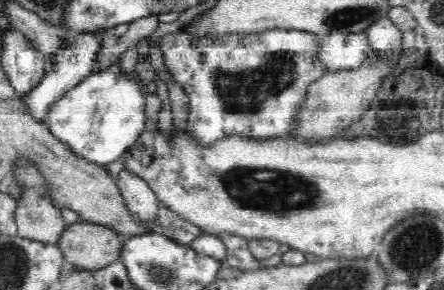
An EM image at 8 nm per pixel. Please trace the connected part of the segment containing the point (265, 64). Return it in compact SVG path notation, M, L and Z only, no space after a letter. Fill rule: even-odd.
M273 27L243 34L235 31L235 34L225 34L223 38L213 34L199 36L203 40L193 40L187 34L166 34L159 44L165 65L175 82L189 95L189 120L185 128L189 138L200 148L213 146L225 137L265 140L281 135L285 138L285 134L290 131L296 107L309 84L328 73L325 65L315 59L319 50L316 36L288 27Z

